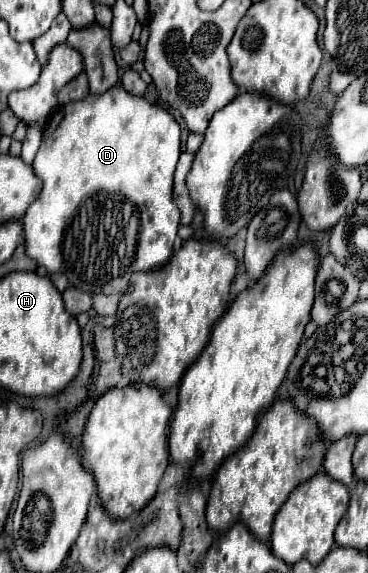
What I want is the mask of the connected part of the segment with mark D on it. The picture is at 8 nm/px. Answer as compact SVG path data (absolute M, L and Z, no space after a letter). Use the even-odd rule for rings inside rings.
M121 85L111 87L103 95L87 95L81 101L71 101L69 105L63 105L61 109L57 109L51 115L51 119L47 121L45 129L43 129L43 141L41 141L41 147L39 147L35 159L33 159L33 171L43 181L43 189L41 189L39 197L29 205L27 213L23 217L25 251L27 251L27 255L31 259L35 259L39 265L43 265L47 269L47 273L51 273L51 275L53 273L63 273L63 275L67 275L67 279L69 279L69 283L73 287L79 287L79 289L83 289L83 291L87 291L91 295L97 295L97 293L105 293L105 295L125 293L127 285L129 285L129 277L133 273L151 271L151 269L163 267L167 263L169 255L173 253L173 243L175 243L177 229L179 229L179 219L181 219L181 211L173 203L173 171L175 171L179 153L181 153L181 129L179 129L177 121L173 119L173 115L169 111L165 111L163 107L159 107L155 103L149 103L145 97L135 97L135 95L127 93L127 91L123 91ZM135 209L139 213L137 239L135 239L135 247L127 247L127 225L129 225L129 219L127 219L125 211L135 211Z

